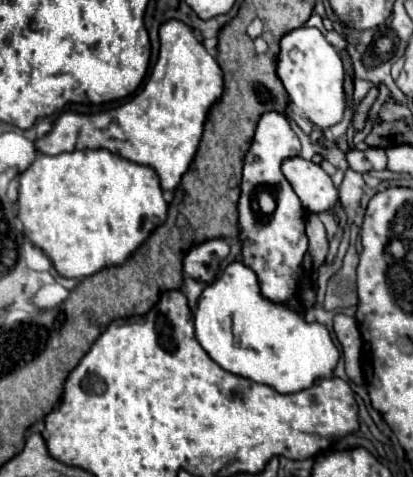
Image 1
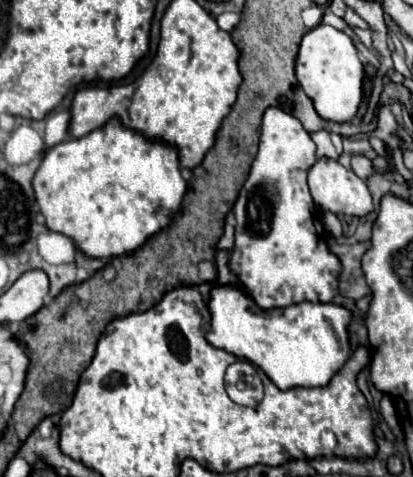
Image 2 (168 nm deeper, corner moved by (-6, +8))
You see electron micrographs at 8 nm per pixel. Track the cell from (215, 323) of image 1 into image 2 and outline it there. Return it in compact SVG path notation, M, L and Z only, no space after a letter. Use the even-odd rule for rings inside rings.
M215 284L211 288L207 308L211 314L211 330L207 332L207 340L215 348L223 348L237 358L253 362L279 390L289 390L295 386L327 386L351 354L347 334L351 314L335 304L301 302L263 312L251 304L251 296L247 296L247 292L239 292L239 288L231 284Z

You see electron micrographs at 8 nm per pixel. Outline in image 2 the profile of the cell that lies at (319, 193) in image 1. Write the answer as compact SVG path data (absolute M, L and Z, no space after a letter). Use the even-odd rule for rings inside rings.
M319 158L309 170L307 170L307 184L311 190L311 196L315 204L321 210L329 210L335 214L347 214L347 216L365 216L367 212L373 210L371 194L365 186L365 182L353 174L353 170L343 168L337 160L329 158Z

